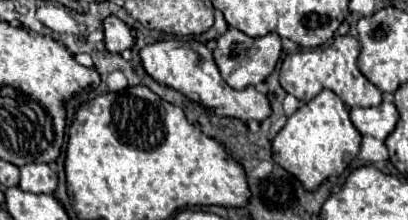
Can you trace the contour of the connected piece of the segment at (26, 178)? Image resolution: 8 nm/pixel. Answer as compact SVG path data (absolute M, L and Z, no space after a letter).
M31 163L21 167L19 187L29 193L55 193L57 189L57 173L43 163Z

